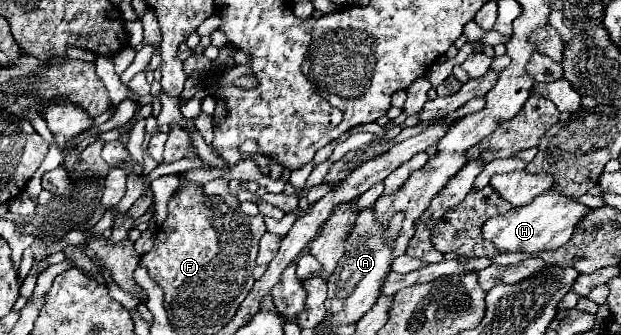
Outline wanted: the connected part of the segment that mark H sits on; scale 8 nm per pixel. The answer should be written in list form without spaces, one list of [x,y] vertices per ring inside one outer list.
[[[548,189],[546,193],[538,195],[534,203],[518,209],[510,209],[504,215],[490,217],[482,227],[482,237],[486,241],[492,241],[498,249],[498,253],[524,253],[532,255],[538,251],[550,251],[558,249],[560,245],[568,243],[572,237],[572,231],[578,227],[578,221],[588,213],[590,209],[570,201],[566,195]]]

